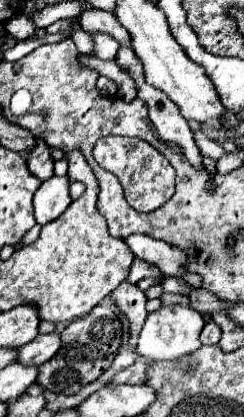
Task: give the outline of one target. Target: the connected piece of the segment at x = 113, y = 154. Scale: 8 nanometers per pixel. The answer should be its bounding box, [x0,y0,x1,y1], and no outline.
[93,135,175,211]

